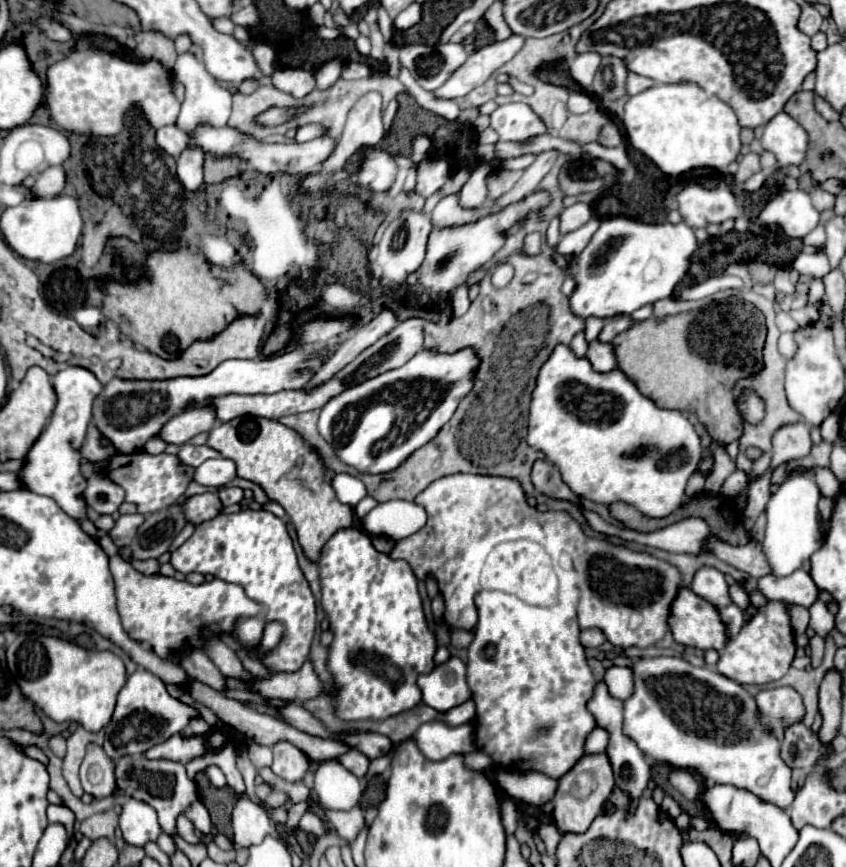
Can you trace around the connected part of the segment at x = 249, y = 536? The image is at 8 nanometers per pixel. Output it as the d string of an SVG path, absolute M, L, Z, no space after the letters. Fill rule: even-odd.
M244 509L238 513L218 515L206 523L196 525L194 535L178 547L170 563L176 571L188 575L198 571L202 575L210 573L222 581L238 583L244 587L246 595L266 607L266 619L244 619L236 625L234 637L252 649L260 643L262 629L266 621L282 621L286 627L284 639L278 649L262 655L262 663L272 671L298 671L310 655L310 645L316 627L316 605L308 581L304 579L298 559L292 547L292 539L288 537L286 525L282 519L268 511Z

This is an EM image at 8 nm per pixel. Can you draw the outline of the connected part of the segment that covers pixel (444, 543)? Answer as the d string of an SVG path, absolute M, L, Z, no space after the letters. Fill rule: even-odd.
M470 473L446 475L432 481L414 501L428 511L428 523L418 533L396 541L390 559L408 561L420 581L426 581L428 575L438 581L446 603L444 621L448 627L466 631L476 627L474 597L482 591L480 573L494 547L506 541L530 539L540 543L552 555L558 573L568 575L580 589L580 629L596 627L614 647L642 649L660 641L670 629L670 603L674 603L674 595L684 587L678 567L650 553L588 537L578 521L564 511L540 513L528 505L522 485L516 479Z

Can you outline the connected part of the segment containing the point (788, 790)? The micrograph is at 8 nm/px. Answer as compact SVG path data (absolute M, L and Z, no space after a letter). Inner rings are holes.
M678 657L634 659L634 695L624 701L624 733L644 751L646 757L674 767L700 771L710 783L746 789L764 803L788 809L796 791L792 789L792 769L780 757L780 739L760 721L756 699L736 681L708 669L694 667Z

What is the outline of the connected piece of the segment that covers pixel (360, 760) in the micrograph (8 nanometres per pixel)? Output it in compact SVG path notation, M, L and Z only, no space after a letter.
M346 751L346 755L342 755L342 759L336 759L338 763L342 763L350 773L354 773L358 779L366 773L366 769L368 769L368 759L360 753L360 751Z

